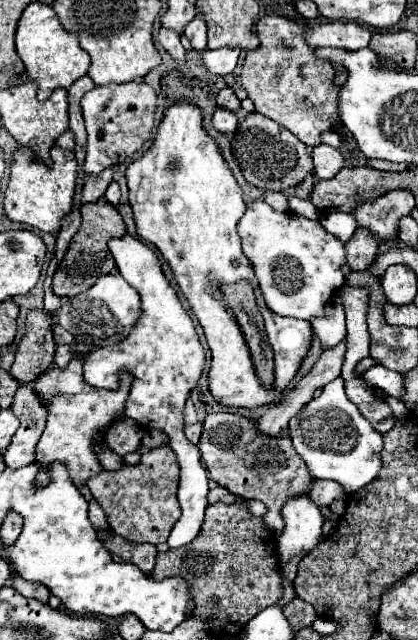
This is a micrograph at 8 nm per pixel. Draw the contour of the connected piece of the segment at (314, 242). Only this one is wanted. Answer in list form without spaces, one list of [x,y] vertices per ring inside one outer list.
[[[255,201],[247,207],[237,231],[243,241],[243,253],[253,265],[267,307],[283,317],[323,317],[325,303],[343,285],[343,243],[327,233],[319,221],[311,221],[295,213],[277,213],[265,201]]]

